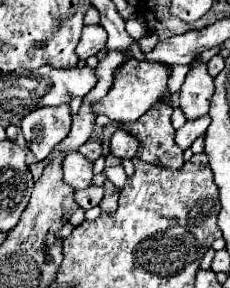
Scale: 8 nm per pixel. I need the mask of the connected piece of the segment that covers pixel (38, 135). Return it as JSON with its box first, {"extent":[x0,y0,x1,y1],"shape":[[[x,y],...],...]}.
{"extent":[21,105,71,161],"shape":[[[69,105],[41,107],[25,115],[21,121],[23,137],[37,161],[43,161],[49,155],[49,151],[67,137],[69,129],[71,129]]]}

